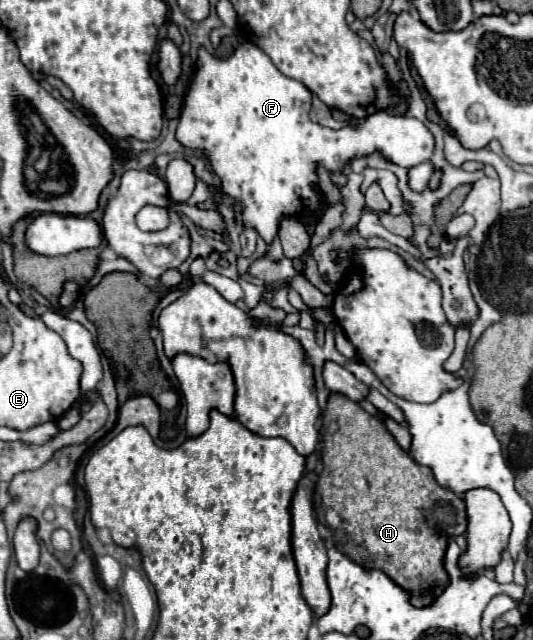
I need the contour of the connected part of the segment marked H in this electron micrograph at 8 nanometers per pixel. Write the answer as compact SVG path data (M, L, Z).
M330 394L320 434L324 438L324 470L318 478L316 500L324 510L332 508L340 512L346 532L342 534L342 542L336 544L362 568L382 570L410 594L412 606L422 608L428 602L420 594L448 580L444 568L448 538L426 522L426 512L438 500L450 500L454 502L458 520L464 520L464 500L436 484L432 470L416 464L396 444L384 422L342 394Z

